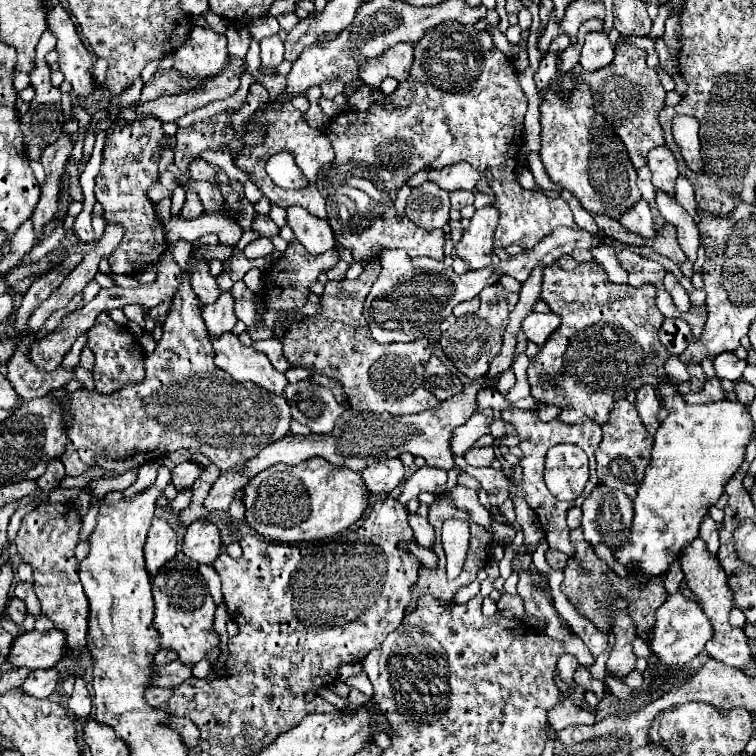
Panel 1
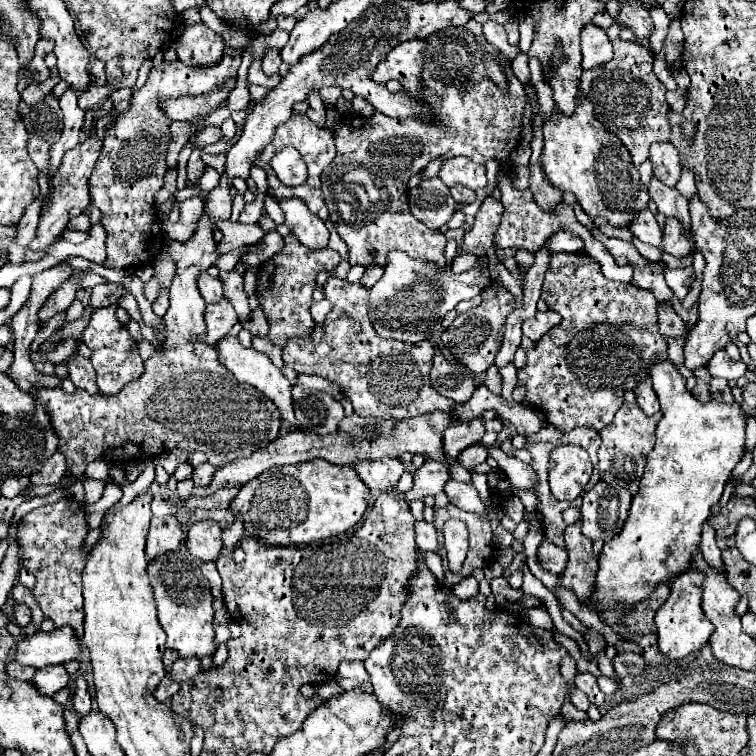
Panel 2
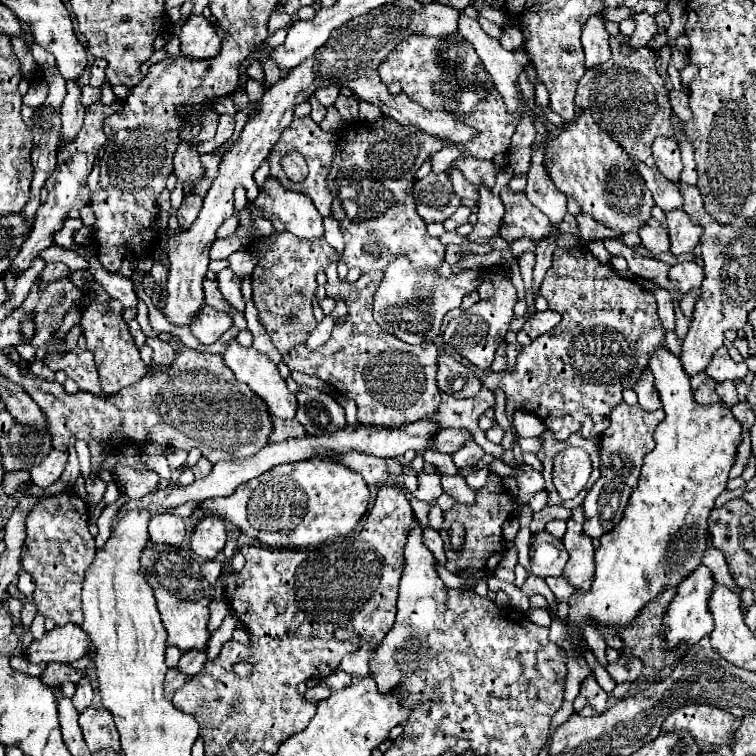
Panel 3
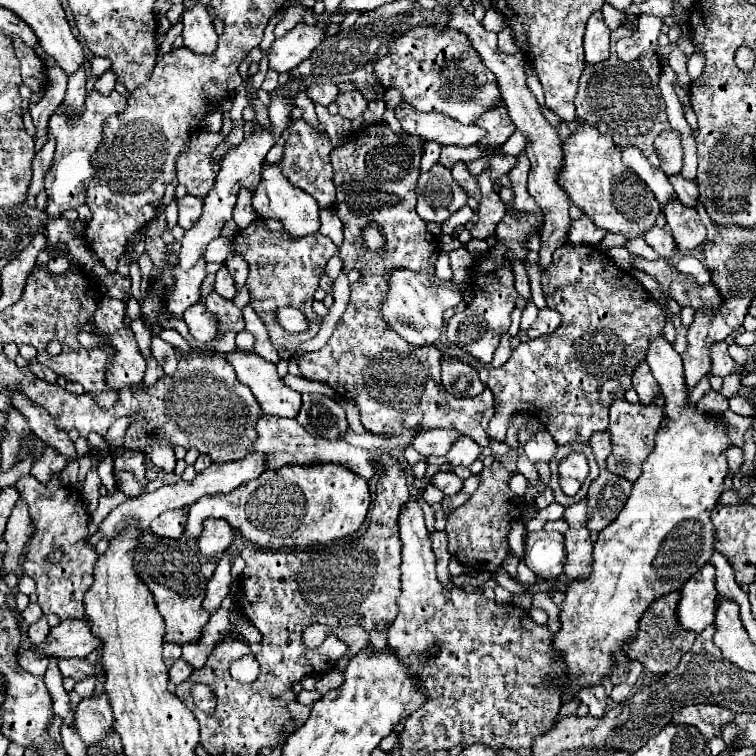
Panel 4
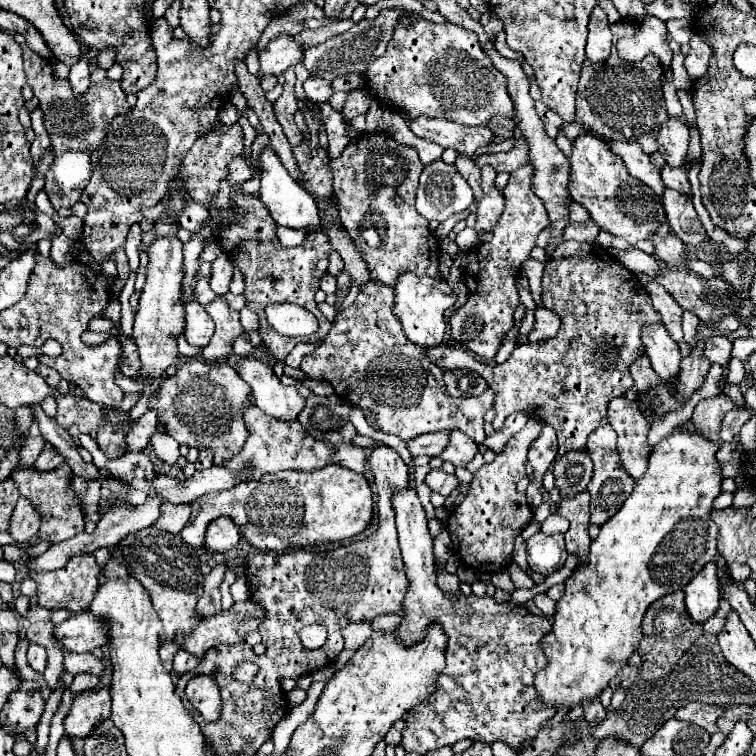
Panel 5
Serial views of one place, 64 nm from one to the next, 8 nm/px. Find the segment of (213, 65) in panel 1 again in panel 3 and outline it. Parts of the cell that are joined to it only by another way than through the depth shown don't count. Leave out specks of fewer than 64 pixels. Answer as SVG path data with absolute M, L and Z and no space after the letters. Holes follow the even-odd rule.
M192 14L180 30L182 54L186 58L214 58L220 52L220 38L202 14Z

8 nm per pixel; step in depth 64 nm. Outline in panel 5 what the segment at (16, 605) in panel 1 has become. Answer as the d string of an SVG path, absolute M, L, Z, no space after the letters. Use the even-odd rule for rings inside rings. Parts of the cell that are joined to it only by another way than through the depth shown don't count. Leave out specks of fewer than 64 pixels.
M34 598L30 600L30 610L28 610L30 622L50 622L50 616L52 616L52 610L42 608Z

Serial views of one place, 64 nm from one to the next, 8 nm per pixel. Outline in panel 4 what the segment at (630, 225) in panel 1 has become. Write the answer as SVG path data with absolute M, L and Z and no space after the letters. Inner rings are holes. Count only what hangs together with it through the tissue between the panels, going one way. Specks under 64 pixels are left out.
M654 226L652 230L648 230L644 234L644 240L648 242L648 246L652 246L660 258L670 260L676 254L676 242L672 240L672 234L668 230L660 230L658 226Z

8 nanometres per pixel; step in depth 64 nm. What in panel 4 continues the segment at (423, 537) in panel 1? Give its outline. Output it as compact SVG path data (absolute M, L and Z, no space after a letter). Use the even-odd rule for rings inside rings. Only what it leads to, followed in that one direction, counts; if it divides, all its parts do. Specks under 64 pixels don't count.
M434 532L434 534L430 534L430 538L432 538L432 548L434 548L434 554L436 554L436 560L438 560L438 566L436 566L438 578L442 580L442 584L446 584L446 588L454 588L452 576L448 572L448 560L450 560L448 536L444 532Z

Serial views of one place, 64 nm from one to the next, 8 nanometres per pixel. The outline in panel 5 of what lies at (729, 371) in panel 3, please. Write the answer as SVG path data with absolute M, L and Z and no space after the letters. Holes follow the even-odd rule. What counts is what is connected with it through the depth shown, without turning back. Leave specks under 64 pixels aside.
M712 336L712 338L704 340L704 342L706 342L706 346L704 346L704 356L706 356L710 362L716 362L716 364L726 366L728 360L730 360L732 342L730 342L726 336Z

